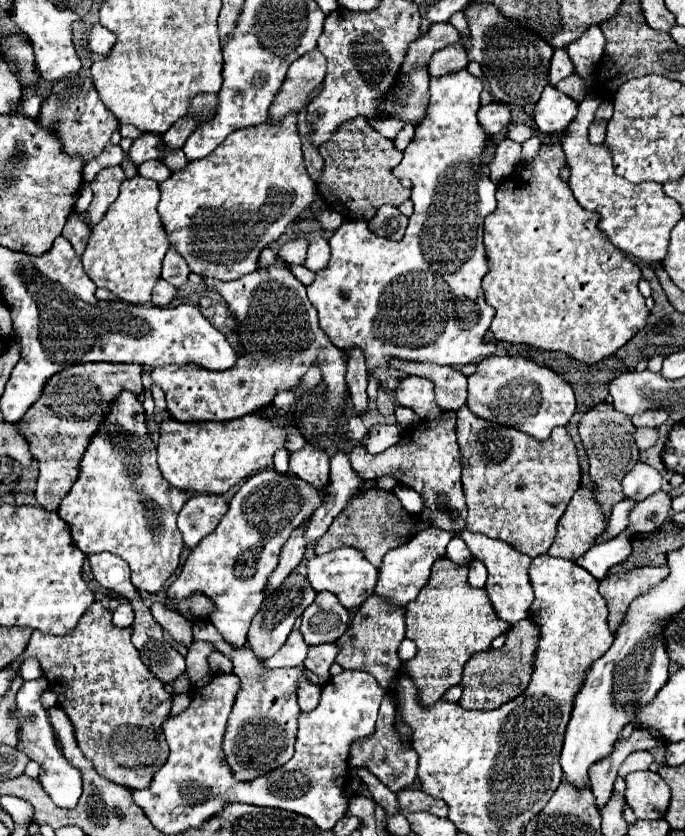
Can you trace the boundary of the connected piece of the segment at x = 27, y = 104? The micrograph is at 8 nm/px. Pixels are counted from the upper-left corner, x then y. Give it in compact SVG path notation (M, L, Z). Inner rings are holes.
M31 96L31 98L27 98L27 100L21 104L21 112L19 112L19 114L21 114L21 116L33 116L33 118L37 118L41 102L43 102L41 96Z

